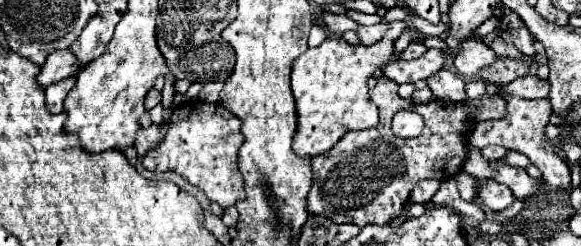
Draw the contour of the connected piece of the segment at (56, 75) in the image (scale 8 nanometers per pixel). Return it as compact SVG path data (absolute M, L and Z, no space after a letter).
M56 50L46 58L46 64L42 66L36 80L40 86L50 86L78 74L78 70L80 70L80 60L70 50Z

